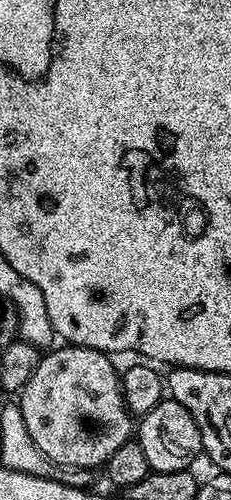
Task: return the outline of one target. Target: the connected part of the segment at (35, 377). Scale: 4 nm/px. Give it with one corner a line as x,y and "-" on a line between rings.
85,346
61,347
41,357
19,392
18,403
31,439
49,462
69,470
95,471
118,448
133,441
134,415
124,402
122,378
109,355

